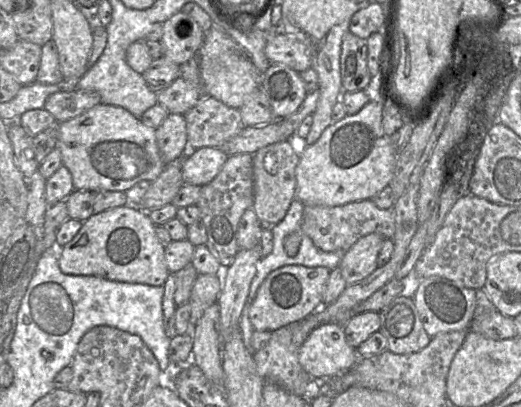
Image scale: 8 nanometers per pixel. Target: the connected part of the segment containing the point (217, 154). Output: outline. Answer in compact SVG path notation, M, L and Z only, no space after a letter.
M202 147L186 152L182 159L184 184L203 186L220 172L228 155L220 148Z

